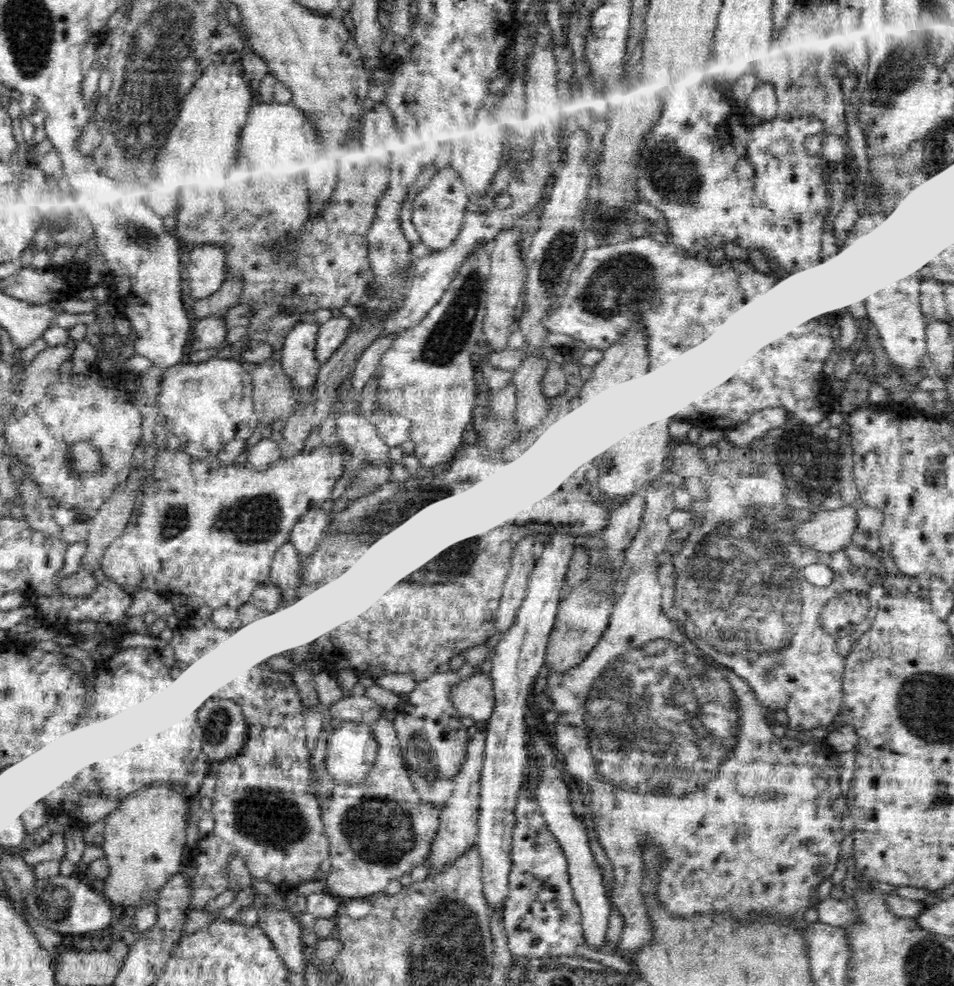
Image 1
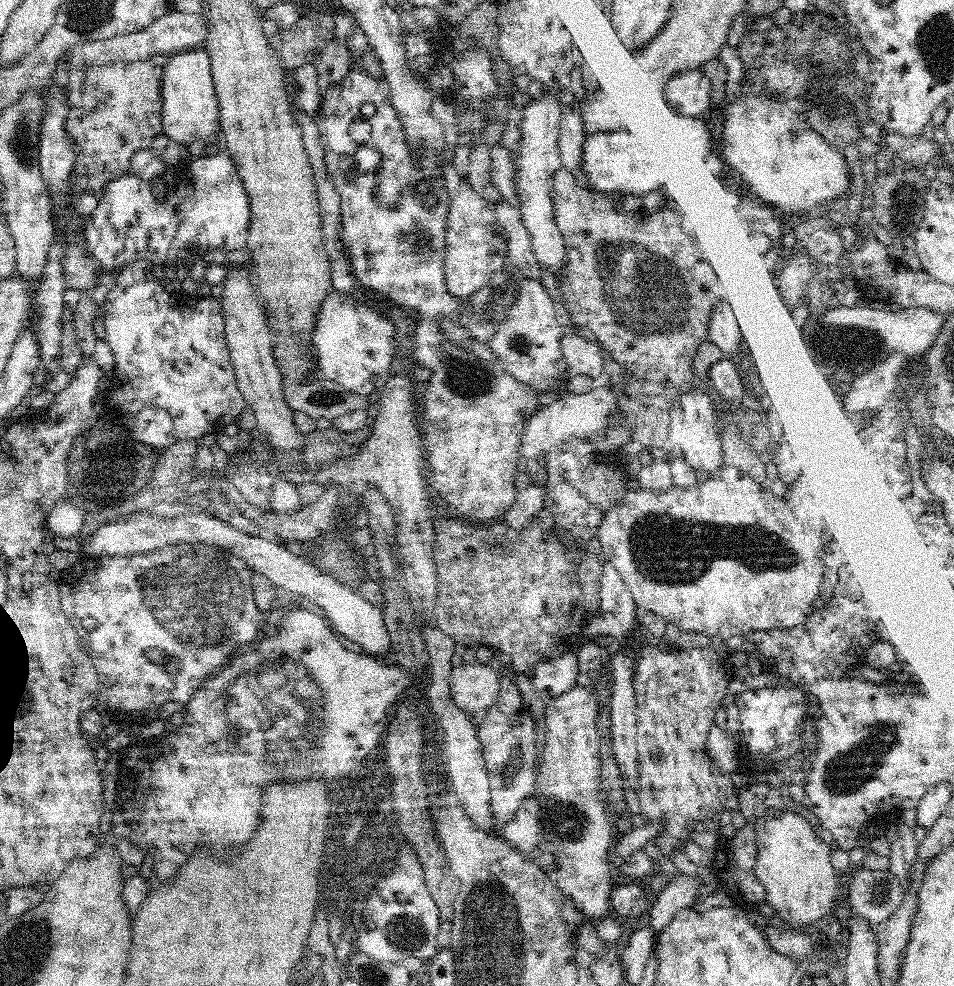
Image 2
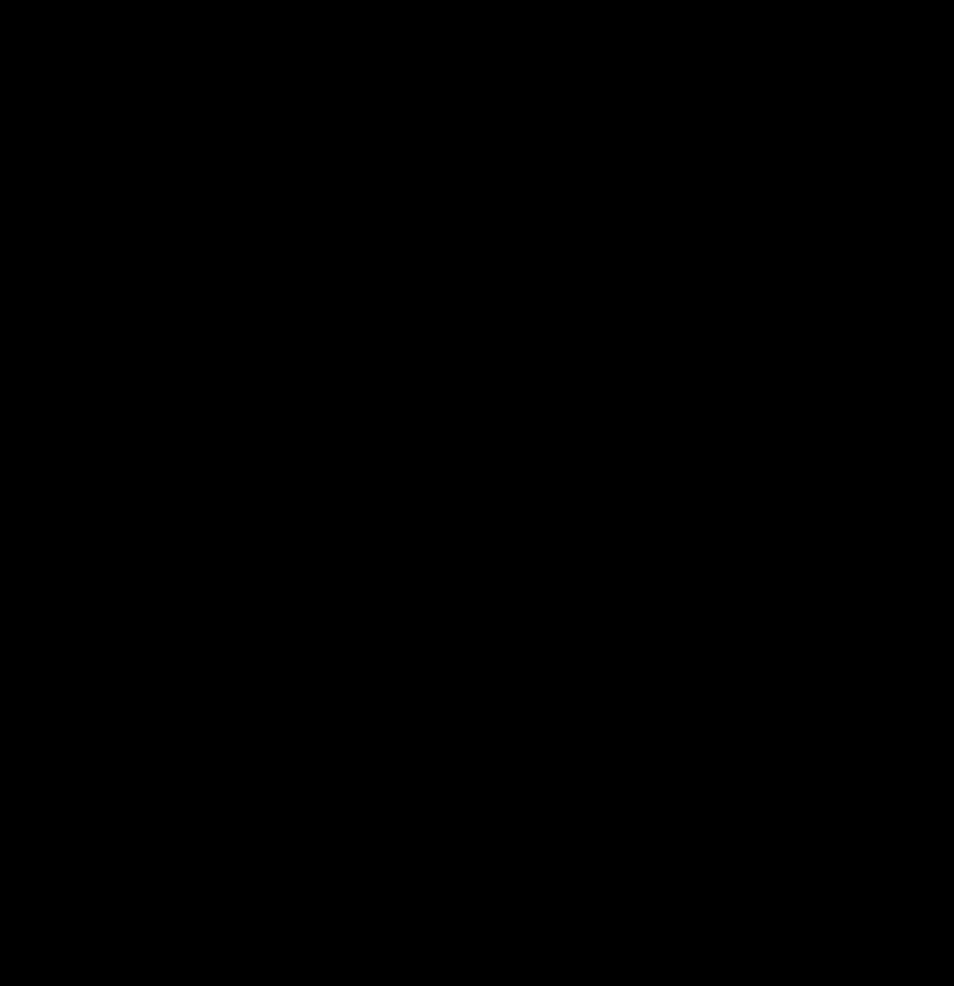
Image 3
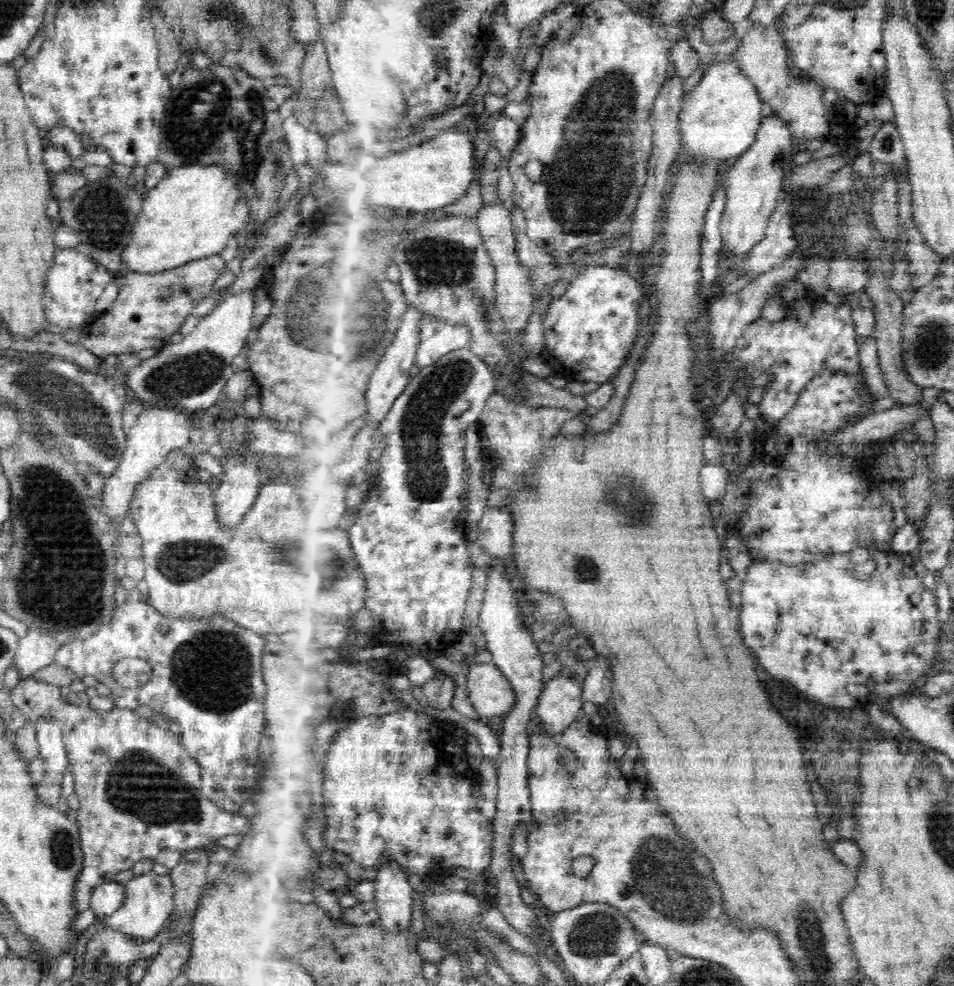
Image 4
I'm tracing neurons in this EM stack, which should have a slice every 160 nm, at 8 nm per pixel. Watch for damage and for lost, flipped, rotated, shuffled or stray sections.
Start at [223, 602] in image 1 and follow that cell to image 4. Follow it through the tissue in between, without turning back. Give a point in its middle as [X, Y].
[262, 575]

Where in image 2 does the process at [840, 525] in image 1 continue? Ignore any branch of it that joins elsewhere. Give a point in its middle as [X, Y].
[348, 613]

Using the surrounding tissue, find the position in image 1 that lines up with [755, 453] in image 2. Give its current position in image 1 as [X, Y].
[157, 419]

